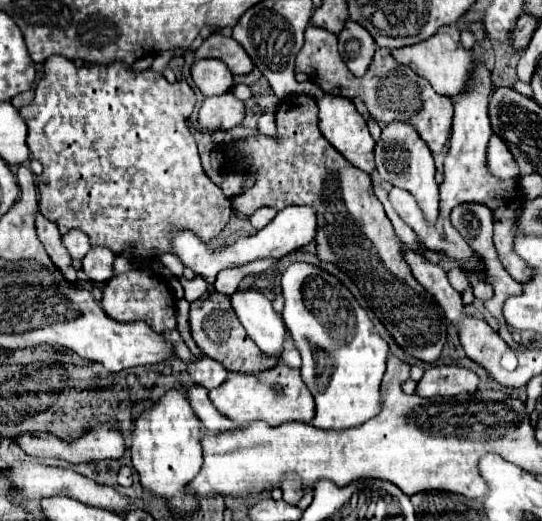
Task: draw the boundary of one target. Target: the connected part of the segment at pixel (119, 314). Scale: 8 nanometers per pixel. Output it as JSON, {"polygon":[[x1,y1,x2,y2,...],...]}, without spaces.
{"polygon":[[130,269,128,273,114,275,106,287,102,297,102,309,114,321,144,321,156,333,166,329,176,329,176,297,170,285,166,285,164,277,154,275,146,269]]}

